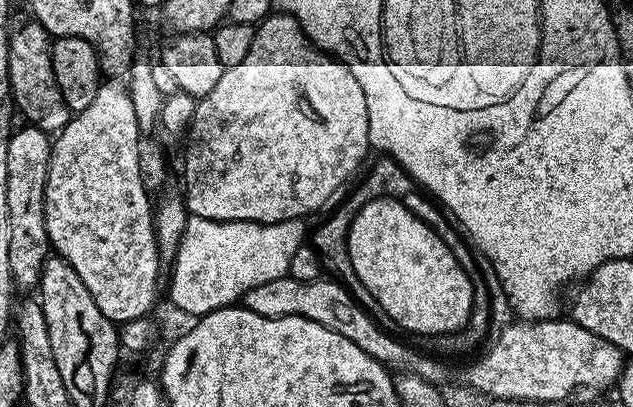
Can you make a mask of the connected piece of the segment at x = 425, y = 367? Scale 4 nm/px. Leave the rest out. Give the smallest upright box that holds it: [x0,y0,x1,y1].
[241,275,447,385]

